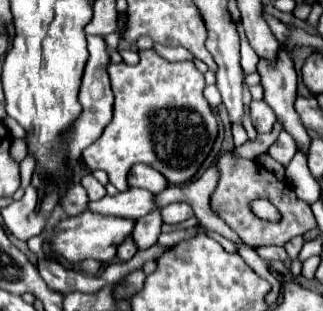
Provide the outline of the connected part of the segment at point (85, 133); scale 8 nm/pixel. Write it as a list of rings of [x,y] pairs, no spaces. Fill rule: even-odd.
[[[90,35],[88,37],[88,51],[90,51],[90,59],[86,63],[86,71],[84,71],[84,77],[82,77],[82,87],[80,87],[80,103],[82,103],[82,115],[80,119],[74,123],[74,127],[66,133],[66,143],[68,143],[68,157],[72,161],[76,161],[82,151],[86,147],[90,147],[100,135],[102,131],[106,129],[106,125],[110,123],[112,119],[112,103],[114,103],[114,95],[112,95],[112,89],[110,89],[110,79],[108,79],[108,73],[106,73],[106,67],[110,63],[110,57],[108,57],[108,51],[106,51],[106,43],[102,37],[94,37]]]

